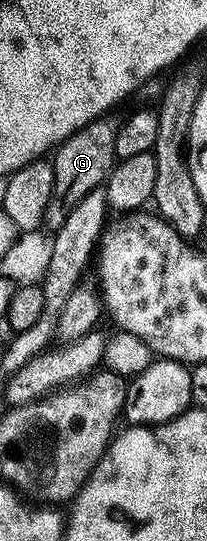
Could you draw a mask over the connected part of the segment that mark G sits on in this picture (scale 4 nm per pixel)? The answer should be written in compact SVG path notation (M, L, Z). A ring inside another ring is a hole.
M107 119L90 121L84 129L78 129L72 137L68 137L62 145L54 150L53 195L43 220L51 227L57 227L66 219L68 211L80 201L86 193L100 188L107 180L117 158L115 156L116 126L110 125Z

